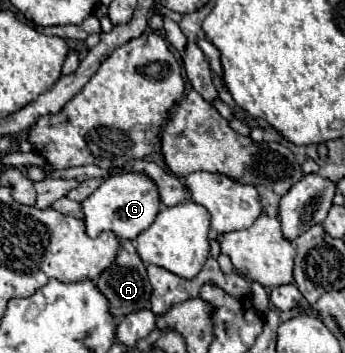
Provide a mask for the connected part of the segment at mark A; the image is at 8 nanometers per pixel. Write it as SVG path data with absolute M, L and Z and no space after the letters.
M123 241L119 245L119 251L117 251L113 265L107 267L99 275L99 279L95 281L95 287L107 297L109 313L115 319L121 319L121 317L135 313L135 311L141 311L141 309L151 309L151 301L149 301L151 285L149 285L149 279L147 279L147 273L145 273L145 263L139 259L131 241Z

